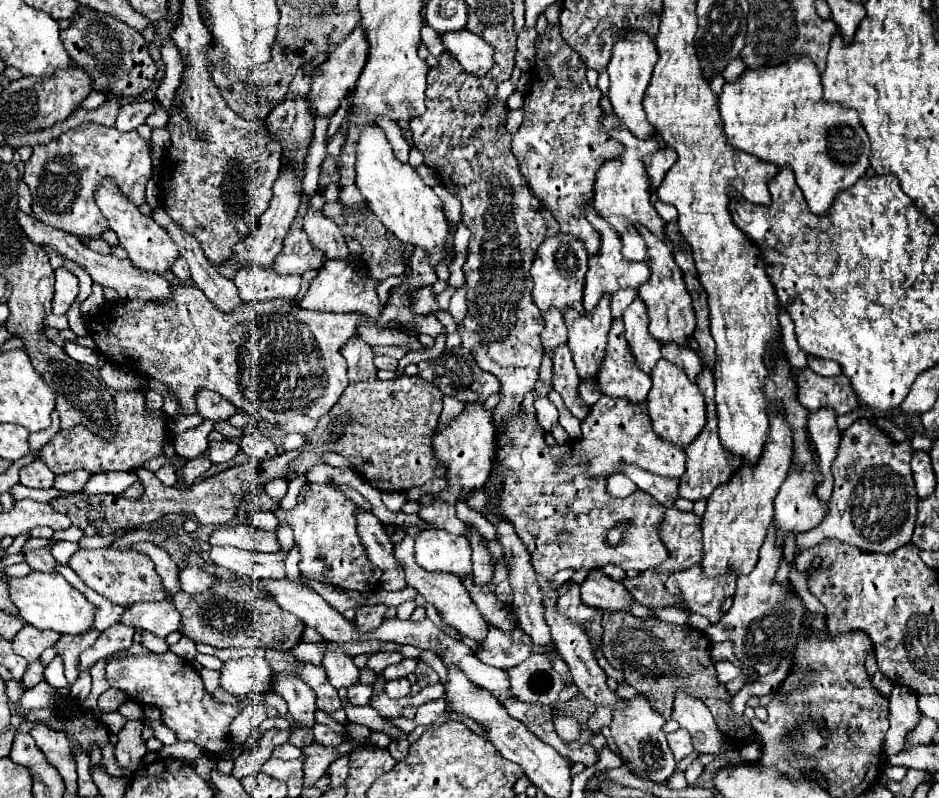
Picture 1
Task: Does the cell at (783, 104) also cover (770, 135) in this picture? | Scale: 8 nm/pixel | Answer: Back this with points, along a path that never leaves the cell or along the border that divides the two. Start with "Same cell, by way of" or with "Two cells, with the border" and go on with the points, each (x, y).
Same cell, by way of (774, 120)

